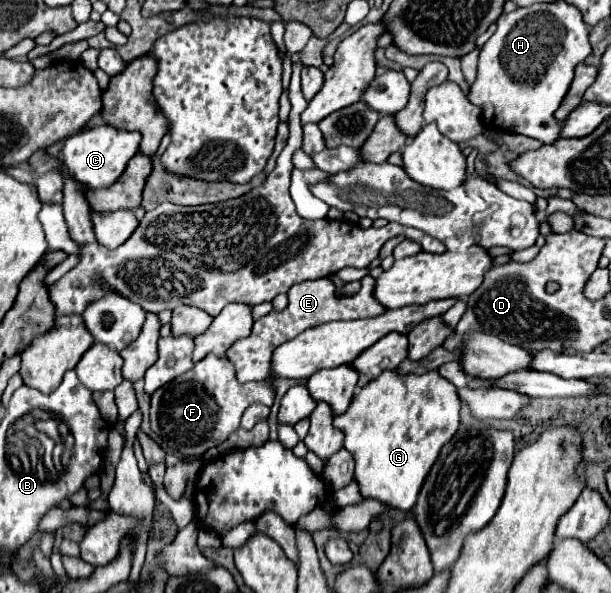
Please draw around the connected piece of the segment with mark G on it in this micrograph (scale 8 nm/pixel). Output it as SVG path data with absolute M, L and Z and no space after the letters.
M436 370L422 376L416 374L398 376L396 372L382 372L376 380L368 382L354 396L346 414L334 418L334 426L344 434L344 448L352 454L356 462L354 480L360 488L362 498L372 498L388 508L410 512L430 472L430 466L436 462L440 454L440 448L458 430L458 412L460 412L460 398L456 394L456 388L448 380L440 378Z

